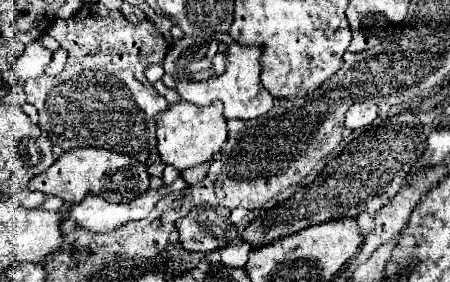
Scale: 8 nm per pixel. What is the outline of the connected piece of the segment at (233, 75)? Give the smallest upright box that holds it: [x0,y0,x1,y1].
[163,32,273,120]

